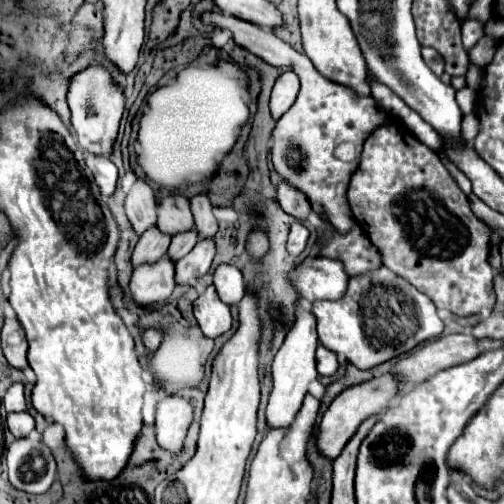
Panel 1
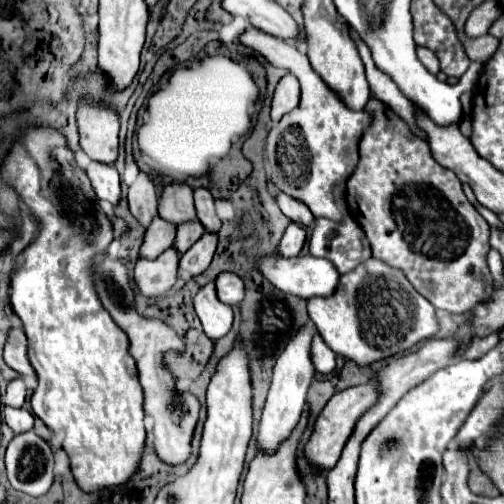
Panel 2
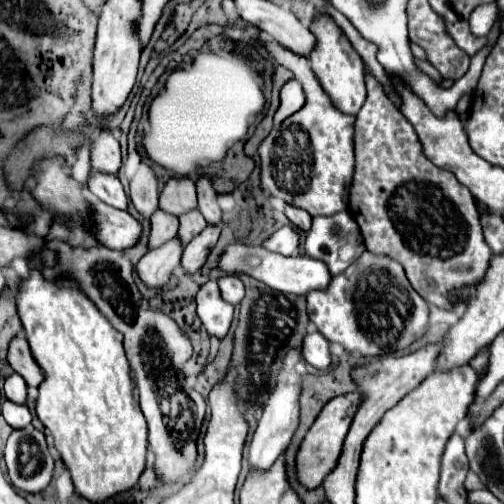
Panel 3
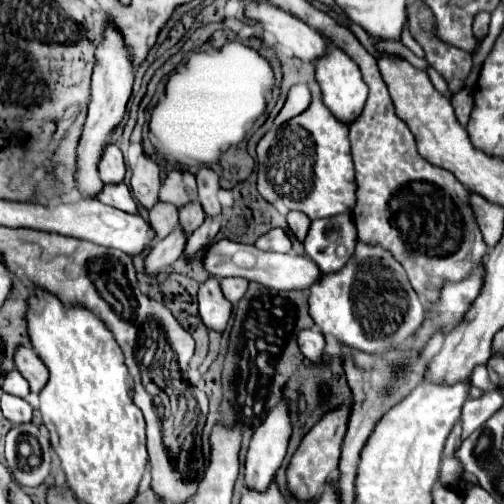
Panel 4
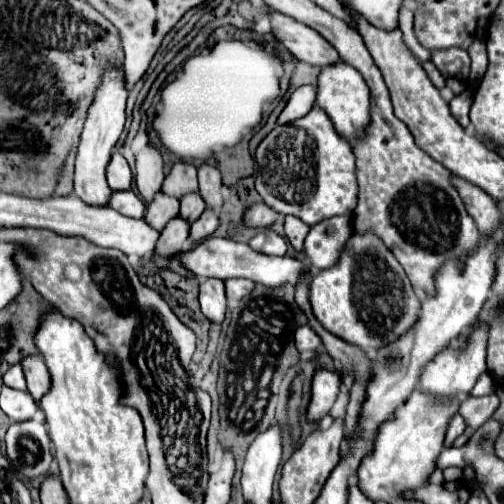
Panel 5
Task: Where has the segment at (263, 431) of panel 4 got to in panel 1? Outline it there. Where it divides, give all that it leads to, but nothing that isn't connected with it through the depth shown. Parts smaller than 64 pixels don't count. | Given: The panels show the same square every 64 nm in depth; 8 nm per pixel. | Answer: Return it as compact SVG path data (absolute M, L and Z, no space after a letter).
M300 304L296 308L296 322L290 328L282 348L278 350L274 364L272 364L272 392L266 406L266 426L268 428L288 428L298 410L302 408L302 400L308 392L308 384L318 376L316 372L316 346L318 346L318 334L316 334L316 318L308 310L306 304Z

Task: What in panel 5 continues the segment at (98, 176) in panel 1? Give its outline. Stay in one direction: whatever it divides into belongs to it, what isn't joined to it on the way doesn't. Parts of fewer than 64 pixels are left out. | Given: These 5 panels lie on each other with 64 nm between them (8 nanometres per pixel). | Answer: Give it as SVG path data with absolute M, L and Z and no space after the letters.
M114 192L110 206L128 218L142 218L144 210L146 210L144 200L138 198L136 192Z

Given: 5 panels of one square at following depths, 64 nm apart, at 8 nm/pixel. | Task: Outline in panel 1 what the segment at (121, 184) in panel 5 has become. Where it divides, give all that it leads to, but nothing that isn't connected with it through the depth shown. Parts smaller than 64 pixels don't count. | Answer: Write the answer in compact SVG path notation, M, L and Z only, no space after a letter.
M88 68L74 76L68 90L68 106L72 110L72 126L76 140L84 152L96 156L112 154L112 144L118 136L120 118L124 112L124 92L110 80L110 74L102 68Z

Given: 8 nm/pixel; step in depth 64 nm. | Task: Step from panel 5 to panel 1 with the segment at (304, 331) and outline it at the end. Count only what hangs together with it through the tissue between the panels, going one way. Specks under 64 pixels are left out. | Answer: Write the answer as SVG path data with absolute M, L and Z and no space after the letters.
M318 344L318 350L316 350L316 368L322 376L332 376L338 368L336 354L328 348L324 348L322 344Z

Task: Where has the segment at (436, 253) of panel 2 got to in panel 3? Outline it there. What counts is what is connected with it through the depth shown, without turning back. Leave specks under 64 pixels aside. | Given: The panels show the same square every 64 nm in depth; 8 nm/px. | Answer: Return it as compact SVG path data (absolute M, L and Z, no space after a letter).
M364 66L368 98L354 122L354 156L356 172L350 192L350 214L360 226L364 244L374 254L386 254L400 262L412 288L428 302L438 308L454 308L448 300L448 290L470 286L476 288L486 274L492 250L484 242L480 214L474 206L470 190L456 180L450 170L434 166L424 154L422 144L412 124L400 114L394 102L386 96L384 86Z

